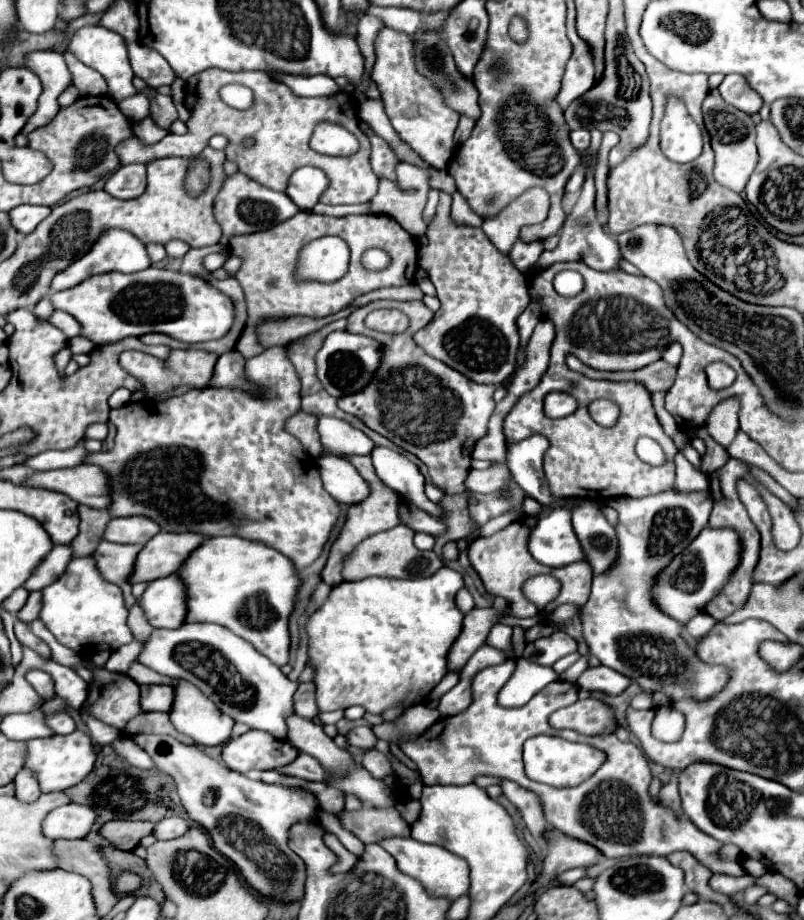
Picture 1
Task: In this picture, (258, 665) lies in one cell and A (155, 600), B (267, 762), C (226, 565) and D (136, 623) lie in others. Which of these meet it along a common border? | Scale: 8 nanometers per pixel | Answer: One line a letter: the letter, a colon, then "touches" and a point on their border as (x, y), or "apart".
A: touches (168, 629)
B: touches (270, 734)
C: touches (237, 636)
D: touches (150, 637)

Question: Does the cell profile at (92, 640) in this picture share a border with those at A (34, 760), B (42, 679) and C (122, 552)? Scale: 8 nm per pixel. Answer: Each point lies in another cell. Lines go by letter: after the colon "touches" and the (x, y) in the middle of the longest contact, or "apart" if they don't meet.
A: apart
B: apart
C: touches (110, 581)

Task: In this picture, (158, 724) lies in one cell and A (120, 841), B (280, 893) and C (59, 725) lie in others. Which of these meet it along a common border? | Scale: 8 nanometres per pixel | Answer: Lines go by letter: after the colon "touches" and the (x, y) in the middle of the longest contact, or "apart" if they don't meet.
A: apart
B: touches (165, 734)
C: apart

